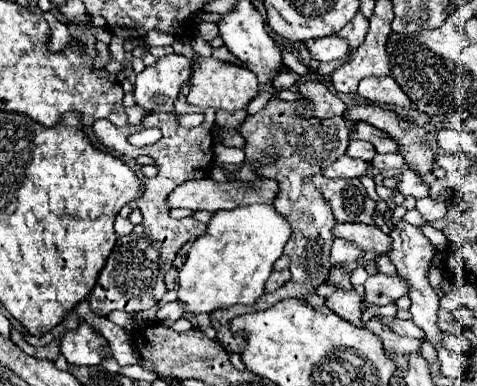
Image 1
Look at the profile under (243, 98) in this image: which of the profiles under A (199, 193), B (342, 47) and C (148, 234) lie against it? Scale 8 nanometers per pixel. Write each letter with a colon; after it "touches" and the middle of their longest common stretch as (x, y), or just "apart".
A: apart
B: apart
C: touches (210, 107)

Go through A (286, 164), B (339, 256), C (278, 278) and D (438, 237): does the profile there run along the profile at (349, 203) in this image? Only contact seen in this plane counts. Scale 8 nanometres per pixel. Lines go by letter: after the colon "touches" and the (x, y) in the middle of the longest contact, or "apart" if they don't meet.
A: touches (323, 195)
B: apart
C: apart
D: apart

